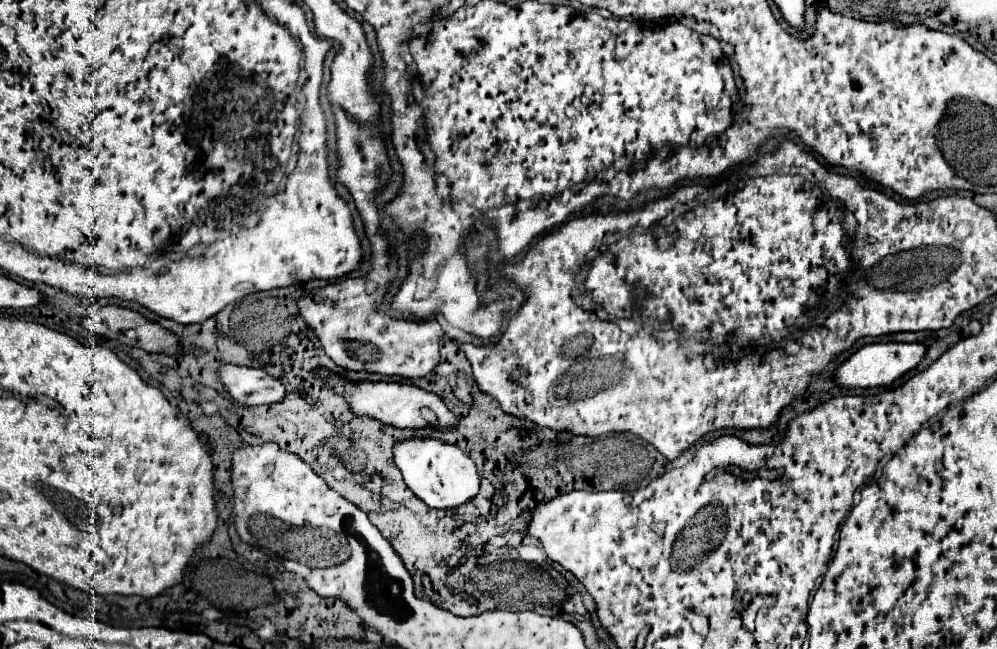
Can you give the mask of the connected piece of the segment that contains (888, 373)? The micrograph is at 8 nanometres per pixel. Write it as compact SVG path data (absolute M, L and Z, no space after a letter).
M905 342L867 344L837 368L835 382L841 386L849 386L849 388L887 386L887 384L893 384L903 374L907 374L909 370L917 368L917 364L925 358L925 352L927 352L925 344L905 344Z

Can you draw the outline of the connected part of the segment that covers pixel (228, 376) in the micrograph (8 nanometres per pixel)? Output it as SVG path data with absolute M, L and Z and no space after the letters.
M227 364L219 370L225 390L243 406L261 406L283 402L287 388L281 378L267 374L263 368Z

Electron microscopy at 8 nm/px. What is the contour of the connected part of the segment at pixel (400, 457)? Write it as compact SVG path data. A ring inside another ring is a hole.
M415 438L397 444L395 464L403 474L405 484L413 490L417 498L421 498L427 506L437 510L453 510L461 504L473 500L481 486L481 476L477 472L475 462L457 446L445 444L435 438Z

